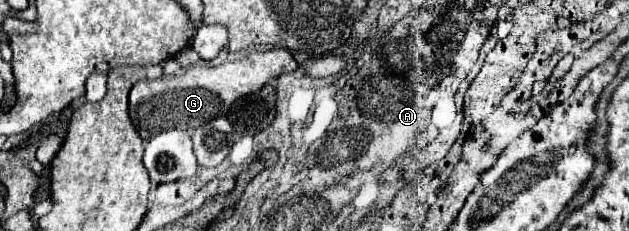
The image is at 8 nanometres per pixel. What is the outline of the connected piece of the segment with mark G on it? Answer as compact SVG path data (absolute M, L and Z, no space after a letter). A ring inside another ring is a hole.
M285 48L269 52L251 52L247 58L237 62L225 62L215 68L193 66L181 76L163 76L159 80L141 80L131 88L129 94L129 116L143 140L151 140L167 128L195 130L215 118L227 118L229 108L241 96L261 90L271 78L283 72L297 70L299 64L293 54Z

